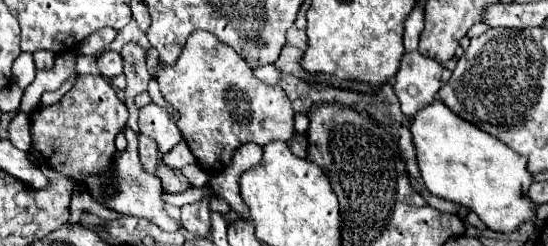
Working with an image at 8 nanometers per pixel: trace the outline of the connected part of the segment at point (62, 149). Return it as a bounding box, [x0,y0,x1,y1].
[29,75,127,189]

